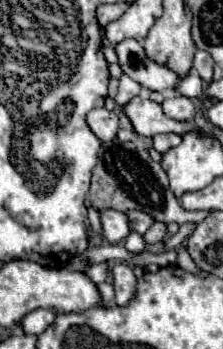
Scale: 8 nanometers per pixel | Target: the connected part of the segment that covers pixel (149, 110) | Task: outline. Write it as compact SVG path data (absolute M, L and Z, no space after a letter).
M135 97L133 101L129 101L129 105L125 105L125 113L131 119L133 129L143 137L153 137L159 133L185 135L191 131L205 135L205 131L197 127L195 121L175 121L171 117L165 117L159 103L153 103L151 99Z

